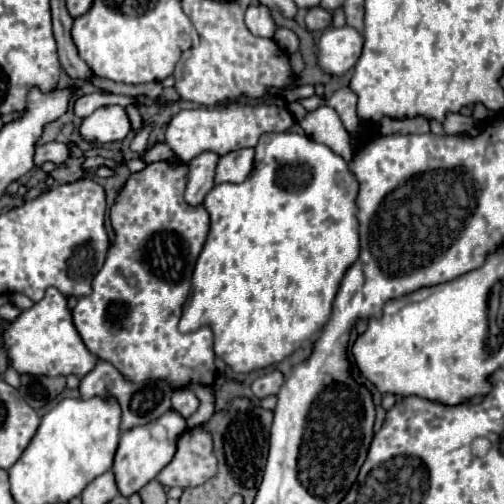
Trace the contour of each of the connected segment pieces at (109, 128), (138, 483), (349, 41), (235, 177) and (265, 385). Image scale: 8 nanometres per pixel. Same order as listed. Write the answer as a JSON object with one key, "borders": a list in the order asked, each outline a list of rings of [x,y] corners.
{"borders":[[[[119,105],[99,107],[95,113],[85,117],[79,127],[79,135],[83,137],[83,141],[99,145],[121,141],[127,137],[129,131],[131,131],[129,117],[125,109]]],[[[171,409],[165,415],[161,415],[159,419],[151,421],[151,423],[147,423],[143,427],[135,427],[131,431],[121,433],[119,447],[117,447],[115,461],[113,461],[113,469],[111,469],[113,475],[115,475],[119,495],[131,497],[141,487],[145,487],[151,479],[155,479],[159,475],[159,471],[173,459],[177,439],[185,429],[187,429],[185,419],[177,411]]],[[[329,27],[319,41],[319,65],[329,75],[343,75],[355,67],[363,51],[363,35],[353,27]]],[[[245,147],[243,151],[231,151],[231,155],[223,155],[217,165],[215,183],[243,183],[253,167],[255,151],[251,147]]],[[[273,371],[273,373],[267,373],[267,375],[259,377],[259,379],[255,379],[251,389],[253,389],[255,397],[263,399],[263,397],[269,397],[269,395],[277,395],[279,387],[283,385],[283,381],[285,381],[283,375],[279,371]]]]}

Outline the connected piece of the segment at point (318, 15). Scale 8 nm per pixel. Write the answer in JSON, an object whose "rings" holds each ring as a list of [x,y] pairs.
{"rings":[[[311,7],[307,17],[305,17],[305,21],[307,21],[307,29],[309,31],[327,29],[331,25],[331,21],[333,21],[333,13],[329,13],[329,11],[321,9],[321,7]]]}

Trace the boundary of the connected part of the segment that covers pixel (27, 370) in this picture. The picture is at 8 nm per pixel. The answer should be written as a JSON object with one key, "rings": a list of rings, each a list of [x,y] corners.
{"rings":[[[49,287],[45,291],[45,297],[35,303],[29,309],[23,309],[19,319],[9,323],[5,327],[5,333],[1,335],[3,339],[3,349],[7,353],[7,363],[25,375],[77,375],[83,377],[87,375],[95,363],[97,357],[87,351],[83,345],[73,321],[71,321],[71,311],[67,309],[67,299],[55,289]]]}

